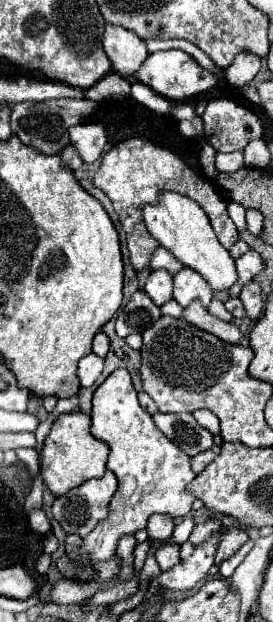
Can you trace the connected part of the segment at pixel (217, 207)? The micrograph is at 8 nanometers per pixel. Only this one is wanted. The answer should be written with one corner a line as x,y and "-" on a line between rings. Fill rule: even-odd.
133,137
133,139
125,139
121,145
107,151
103,155
99,171
93,177
93,185
99,187
101,191
105,191
105,195
111,199
111,203
113,203
117,215
119,215
121,227
127,233
127,249
129,249
131,265
133,265
135,271
149,269
151,255
159,247
159,243
145,229
145,223
141,223
139,209
147,203
151,203
151,205
157,203
161,191
177,191
177,193
197,201
205,209
205,213
209,215
209,219
213,223
213,229
215,229
215,233
217,233
217,237
219,237
219,241
225,249
231,249
239,239
237,227
229,219
227,207
225,207
223,199
219,197
217,189
213,187
213,183
199,177
193,169
189,169
185,165
185,161
181,161
169,149
159,147
151,141
143,141
143,139

